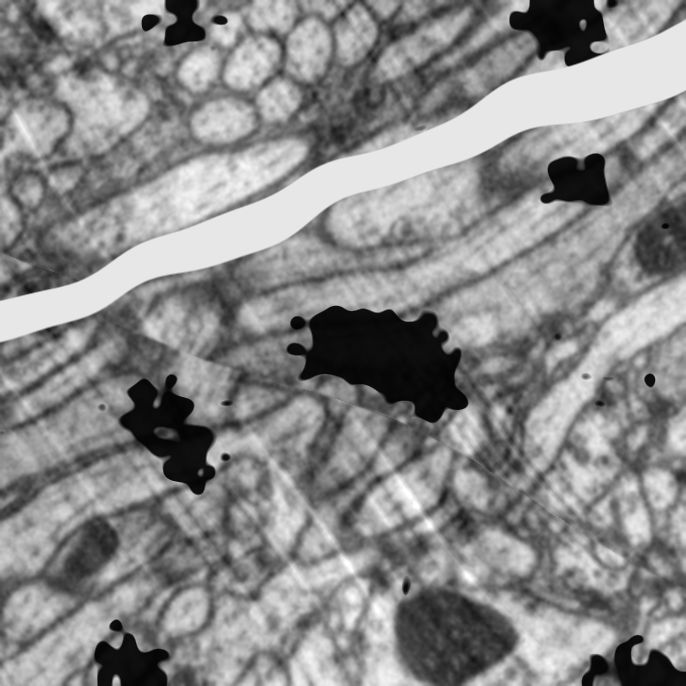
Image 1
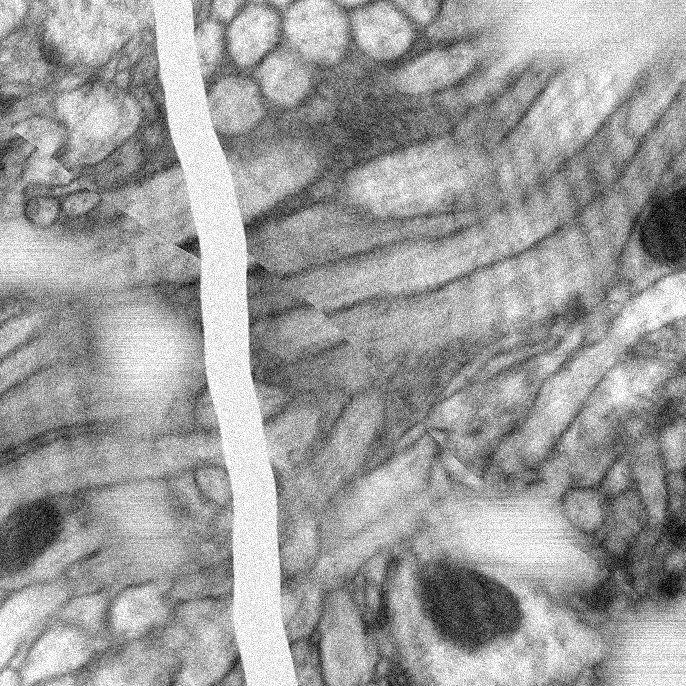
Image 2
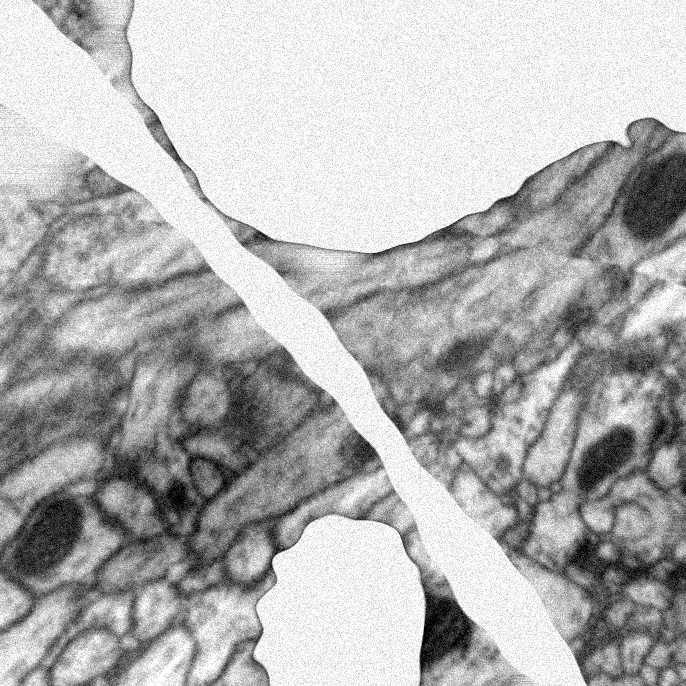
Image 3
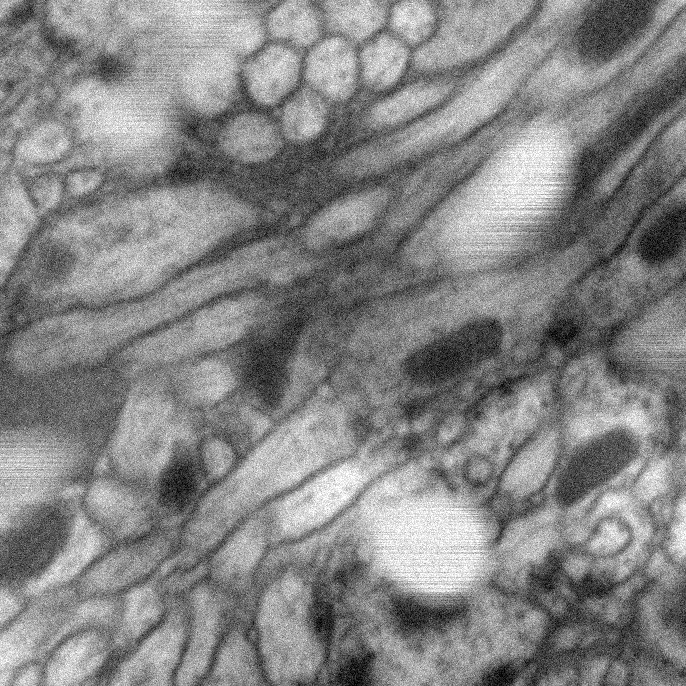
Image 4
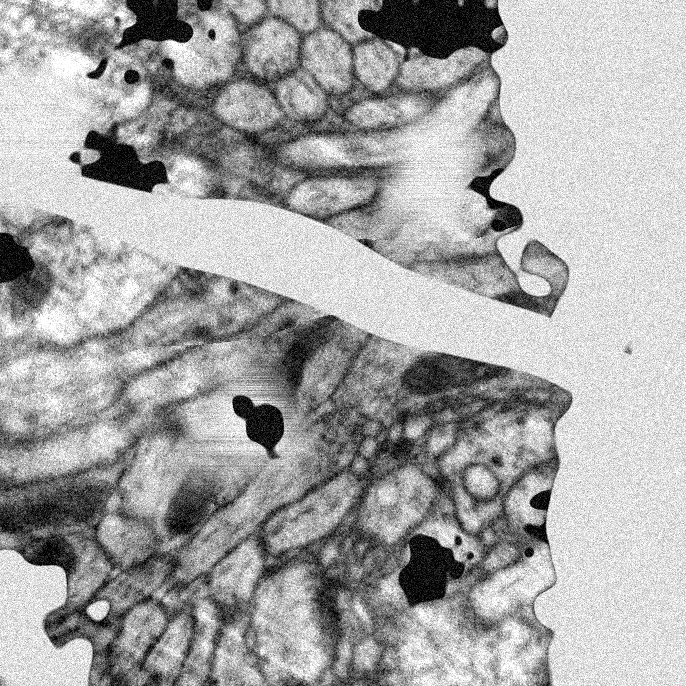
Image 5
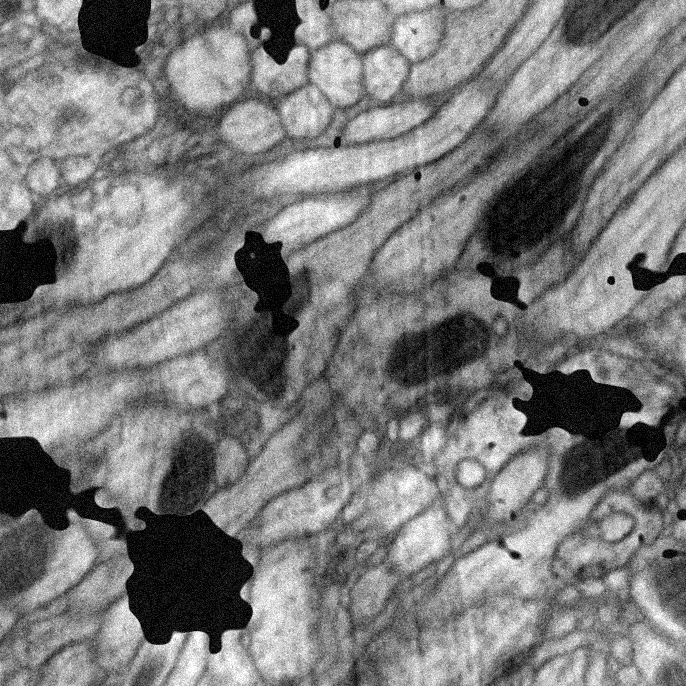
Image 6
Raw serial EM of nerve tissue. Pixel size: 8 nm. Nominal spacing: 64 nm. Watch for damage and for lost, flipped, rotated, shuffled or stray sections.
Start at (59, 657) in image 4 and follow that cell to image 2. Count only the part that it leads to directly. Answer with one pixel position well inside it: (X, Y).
(66, 649)

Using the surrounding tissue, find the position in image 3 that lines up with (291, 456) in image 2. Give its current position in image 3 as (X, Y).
(241, 456)

